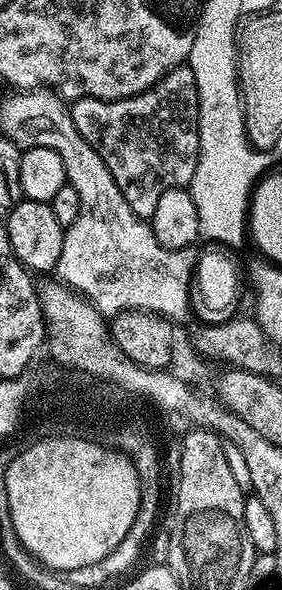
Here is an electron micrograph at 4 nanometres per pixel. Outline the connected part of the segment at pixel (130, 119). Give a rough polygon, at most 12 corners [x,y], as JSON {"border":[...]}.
{"border":[[195,73],[75,99],[75,129],[138,219],[199,161]]}

